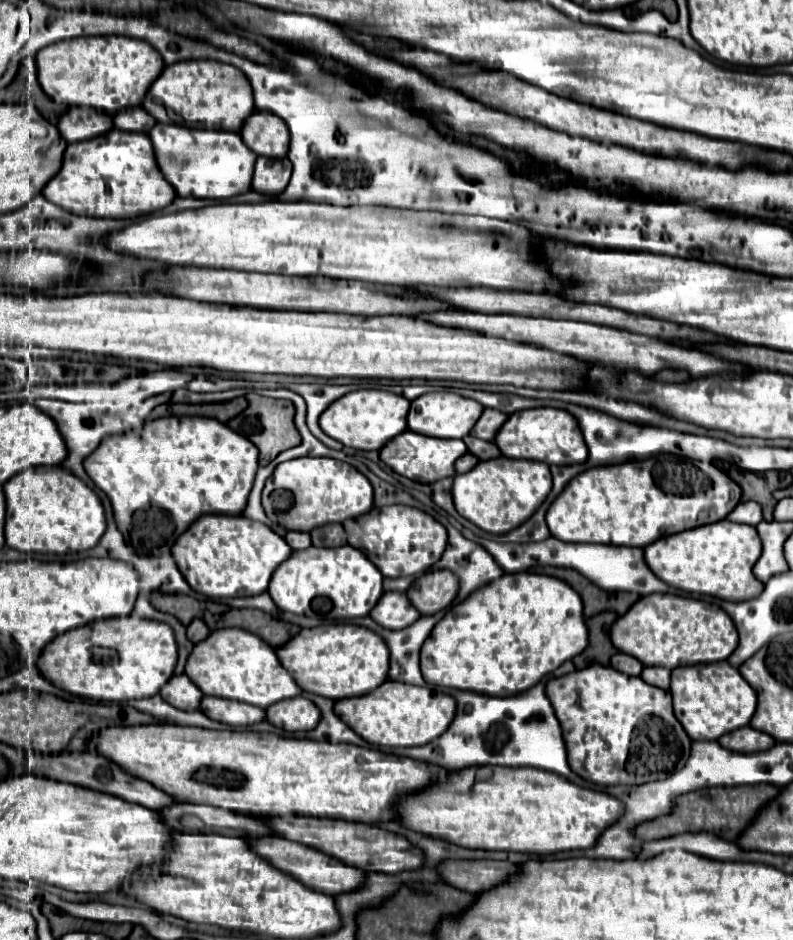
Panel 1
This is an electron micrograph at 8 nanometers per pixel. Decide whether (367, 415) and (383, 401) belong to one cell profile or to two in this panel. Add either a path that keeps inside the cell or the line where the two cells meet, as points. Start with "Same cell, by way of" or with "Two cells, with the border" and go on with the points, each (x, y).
Same cell, by way of (370, 417), (381, 413)

